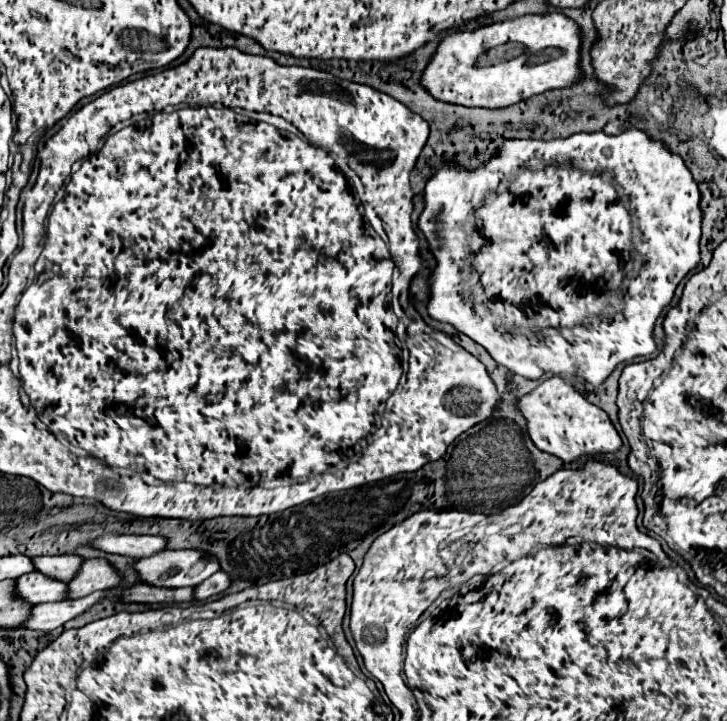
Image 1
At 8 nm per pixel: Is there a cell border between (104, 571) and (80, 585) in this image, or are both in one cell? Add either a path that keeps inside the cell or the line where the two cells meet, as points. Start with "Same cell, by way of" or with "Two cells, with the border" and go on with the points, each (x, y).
Same cell, by way of (90, 571)

